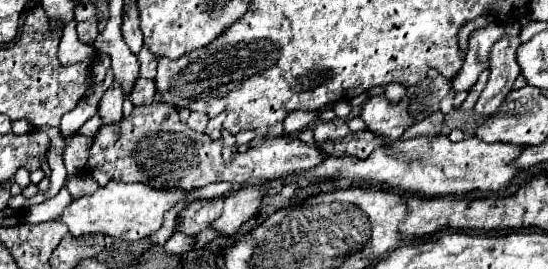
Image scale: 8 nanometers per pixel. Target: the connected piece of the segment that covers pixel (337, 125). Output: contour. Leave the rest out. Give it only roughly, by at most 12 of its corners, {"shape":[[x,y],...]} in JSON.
{"shape":[[340,117],[314,127],[316,143],[346,137],[348,123]]}

